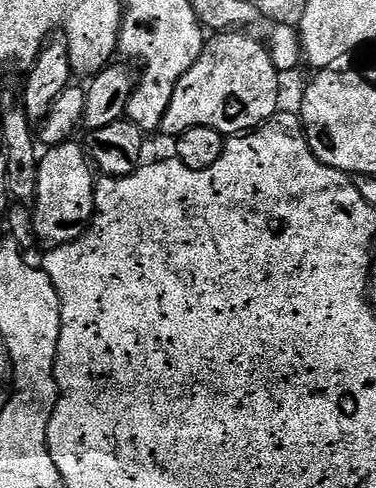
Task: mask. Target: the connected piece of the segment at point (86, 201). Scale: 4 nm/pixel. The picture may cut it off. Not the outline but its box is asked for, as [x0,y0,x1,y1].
[32,140,96,248]

